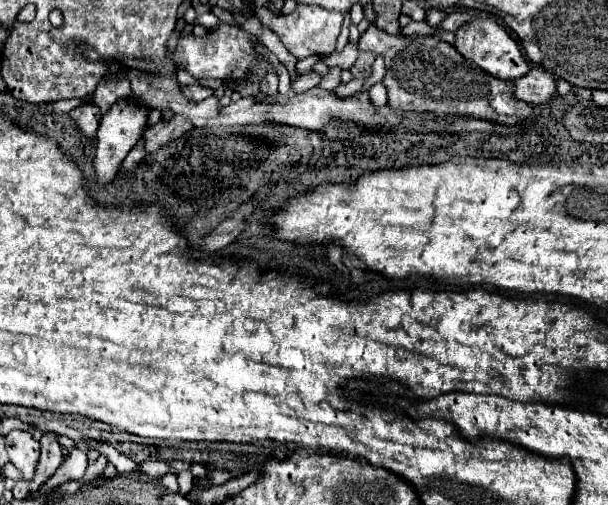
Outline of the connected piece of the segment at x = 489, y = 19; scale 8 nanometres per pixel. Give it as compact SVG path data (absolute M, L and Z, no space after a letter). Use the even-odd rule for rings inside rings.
M479 16L479 18L463 24L455 32L455 44L453 46L463 58L477 64L481 70L485 70L487 74L491 74L499 80L523 78L531 70L531 64L521 54L519 44L513 40L513 36L493 16Z

